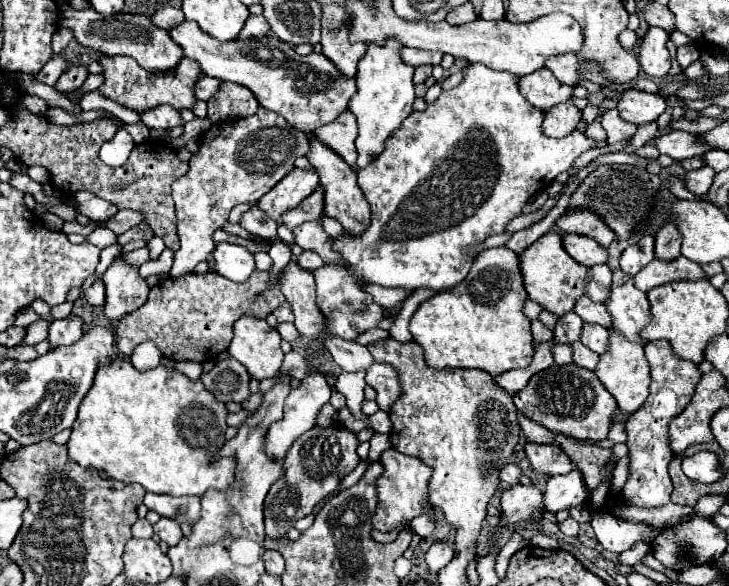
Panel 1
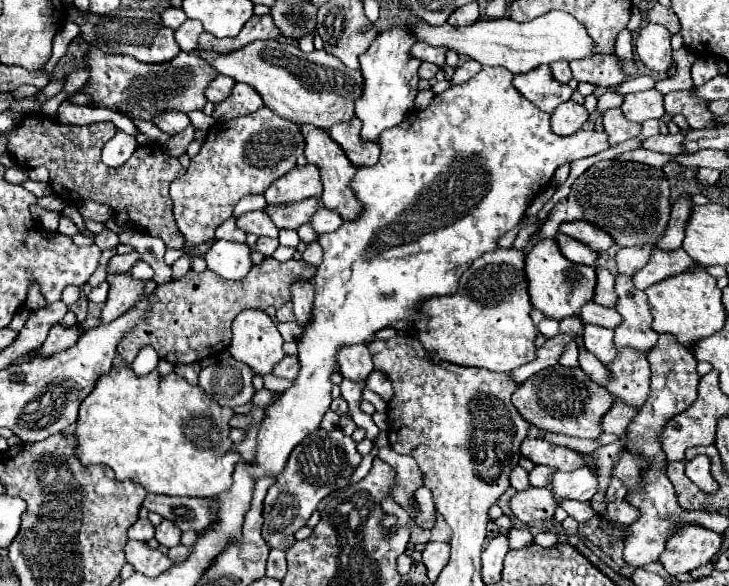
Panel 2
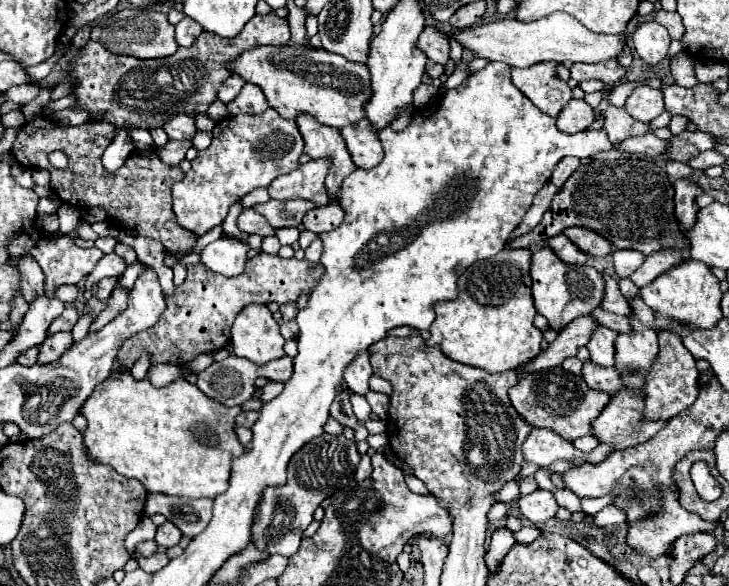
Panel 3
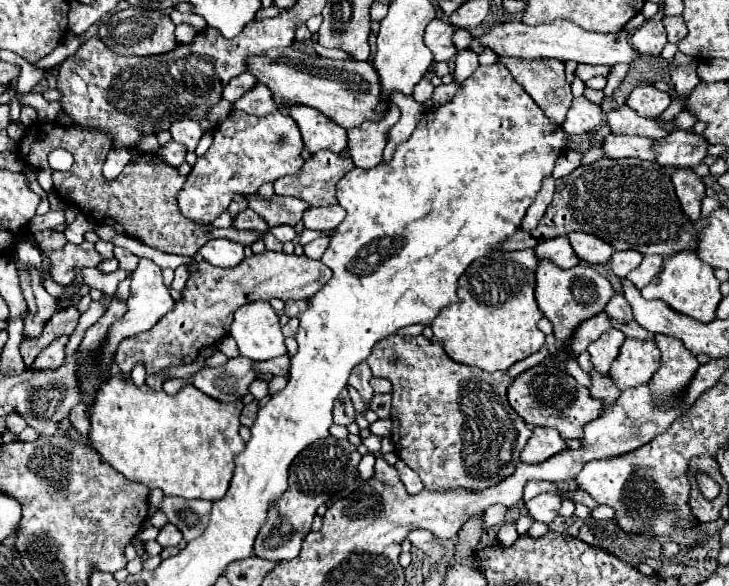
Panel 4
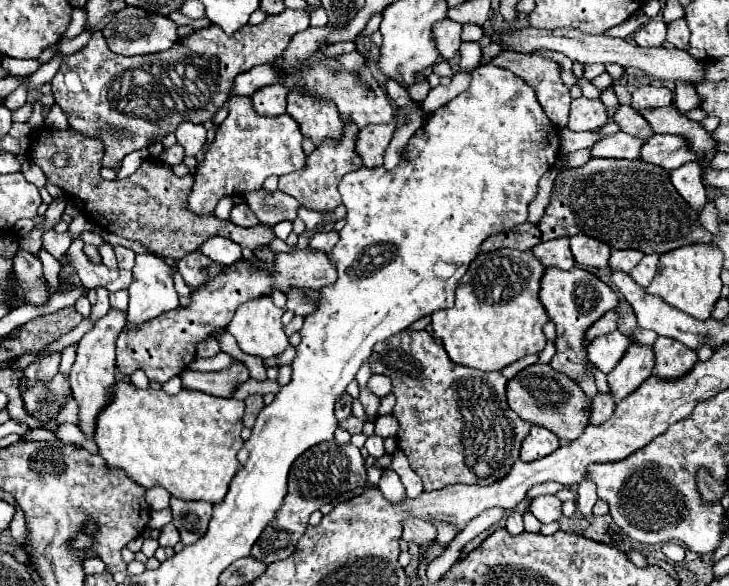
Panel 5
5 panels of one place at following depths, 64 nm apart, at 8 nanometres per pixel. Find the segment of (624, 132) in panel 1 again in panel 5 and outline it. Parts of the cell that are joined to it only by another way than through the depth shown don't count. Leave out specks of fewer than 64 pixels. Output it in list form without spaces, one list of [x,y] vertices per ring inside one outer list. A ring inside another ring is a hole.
[[[628,104],[618,106],[612,118],[620,126],[620,130],[630,134],[630,136],[636,136],[636,138],[642,138],[642,140],[648,140],[648,138],[654,136],[654,130],[648,124],[648,120]]]

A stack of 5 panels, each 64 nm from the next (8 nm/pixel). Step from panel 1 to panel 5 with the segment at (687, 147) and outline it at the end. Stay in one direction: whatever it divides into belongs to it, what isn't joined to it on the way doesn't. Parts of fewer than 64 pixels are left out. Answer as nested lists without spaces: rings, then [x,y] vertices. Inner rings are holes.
[[[616,132],[612,136],[602,138],[602,142],[598,142],[592,148],[592,156],[596,158],[630,158],[636,160],[640,154],[644,140],[636,140],[634,136],[628,136],[624,132]]]

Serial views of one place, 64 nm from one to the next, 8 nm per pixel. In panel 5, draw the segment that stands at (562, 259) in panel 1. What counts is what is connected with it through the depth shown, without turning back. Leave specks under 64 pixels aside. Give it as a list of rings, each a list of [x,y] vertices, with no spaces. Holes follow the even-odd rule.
[[[574,266],[572,270],[546,268],[540,280],[540,302],[544,304],[550,320],[556,324],[556,354],[550,366],[558,372],[564,372],[572,380],[576,380],[578,374],[590,374],[584,364],[588,360],[586,352],[588,344],[584,342],[584,334],[592,326],[592,322],[596,322],[608,310],[616,308],[618,294],[586,268],[580,266]]]

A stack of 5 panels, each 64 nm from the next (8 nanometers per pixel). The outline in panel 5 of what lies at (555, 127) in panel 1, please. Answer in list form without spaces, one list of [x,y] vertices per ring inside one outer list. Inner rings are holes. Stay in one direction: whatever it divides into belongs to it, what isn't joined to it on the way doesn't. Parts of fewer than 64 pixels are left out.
[[[580,96],[578,100],[572,100],[570,106],[570,120],[566,124],[566,128],[574,130],[574,132],[596,132],[600,126],[604,126],[608,120],[606,116],[606,108],[602,104],[602,100],[588,100],[584,96]]]

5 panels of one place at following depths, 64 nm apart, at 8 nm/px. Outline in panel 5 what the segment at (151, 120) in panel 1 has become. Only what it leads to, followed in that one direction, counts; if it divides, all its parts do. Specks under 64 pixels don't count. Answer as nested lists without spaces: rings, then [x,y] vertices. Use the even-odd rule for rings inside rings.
[[[184,122],[180,124],[180,128],[176,128],[174,132],[176,140],[180,146],[184,146],[186,156],[196,156],[198,150],[204,146],[206,142],[206,128],[200,124],[192,124],[192,122]]]

